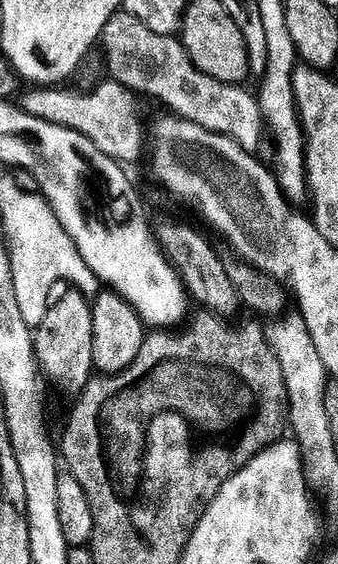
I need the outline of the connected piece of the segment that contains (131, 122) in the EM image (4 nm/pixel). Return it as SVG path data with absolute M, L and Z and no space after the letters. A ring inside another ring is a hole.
M105 79L105 82L89 93L67 88L69 87L31 89L31 92L24 92L20 96L22 99L19 99L19 106L31 116L53 125L61 125L122 164L135 162L143 151L143 145L145 147L147 143L145 125L143 127L139 117L138 96L112 79Z

